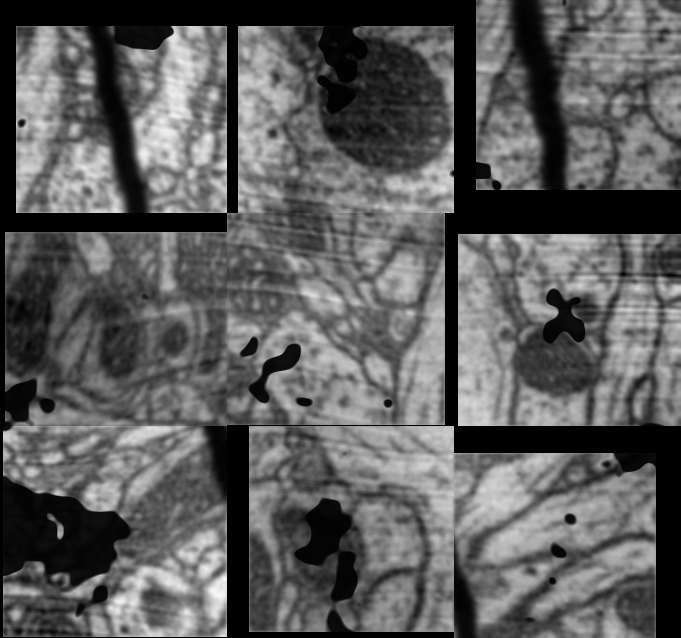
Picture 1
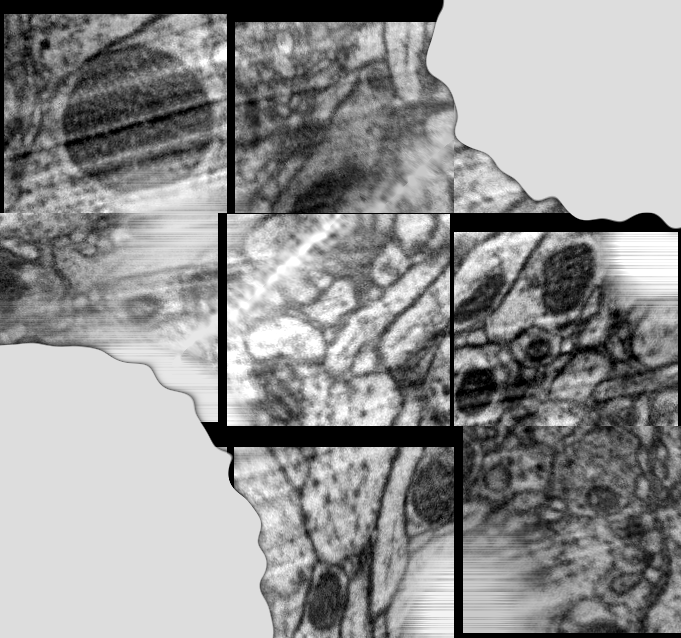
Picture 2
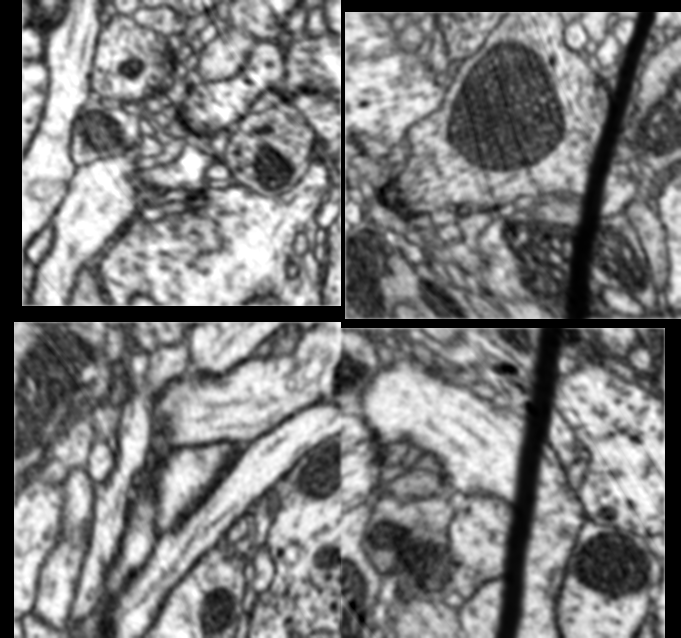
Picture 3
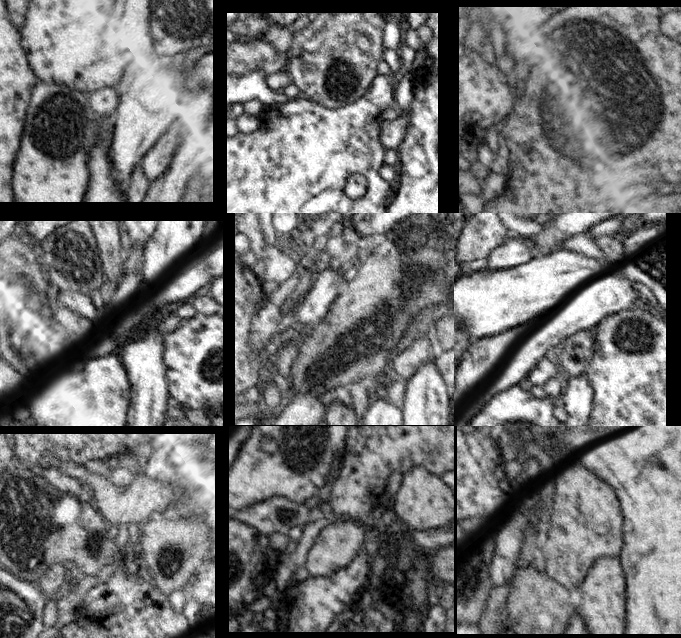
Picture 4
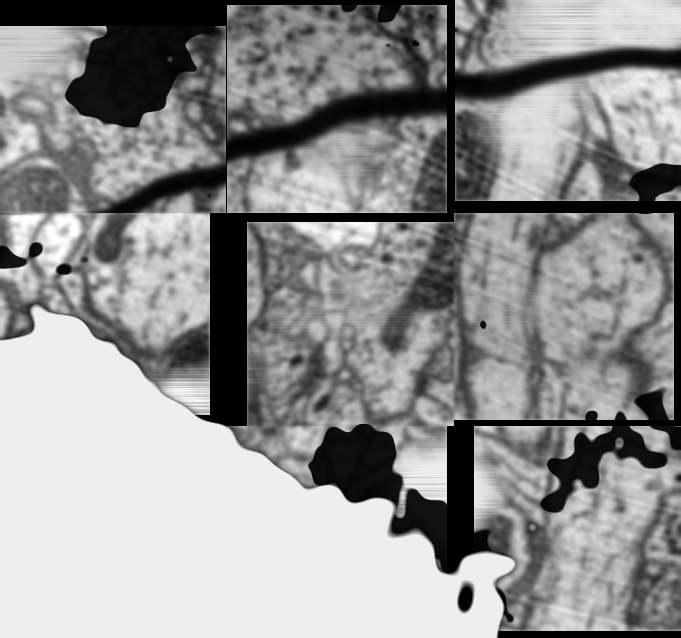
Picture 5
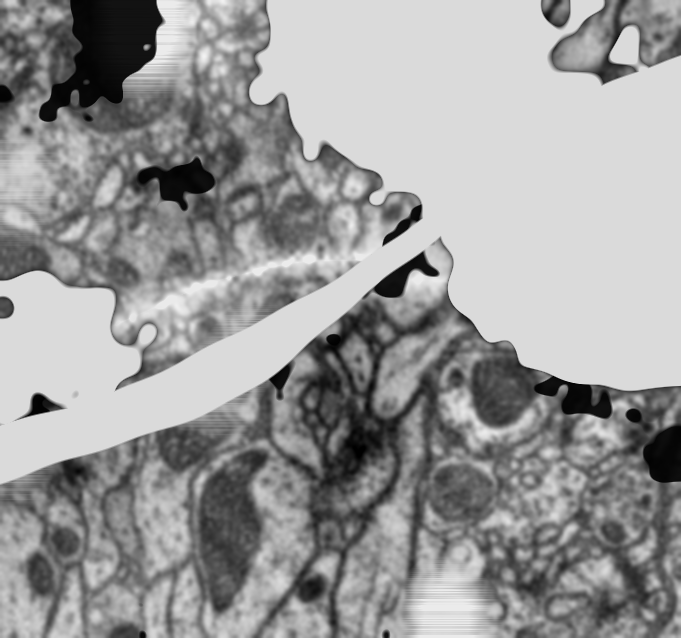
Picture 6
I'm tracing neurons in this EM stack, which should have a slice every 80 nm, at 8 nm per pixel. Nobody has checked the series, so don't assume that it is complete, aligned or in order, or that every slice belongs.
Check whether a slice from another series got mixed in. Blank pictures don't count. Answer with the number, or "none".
5

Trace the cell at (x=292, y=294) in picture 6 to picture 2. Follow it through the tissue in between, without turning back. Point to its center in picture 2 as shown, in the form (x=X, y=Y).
(x=338, y=302)

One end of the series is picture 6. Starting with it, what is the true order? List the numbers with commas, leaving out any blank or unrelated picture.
6, 2, 4, 3, 1

